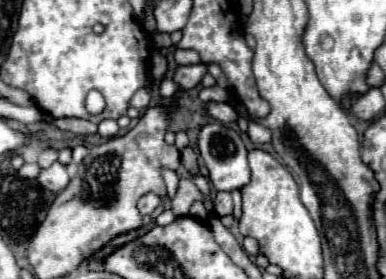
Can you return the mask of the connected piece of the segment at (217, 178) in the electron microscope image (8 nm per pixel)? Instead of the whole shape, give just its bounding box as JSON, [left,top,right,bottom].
[198,123,250,191]

